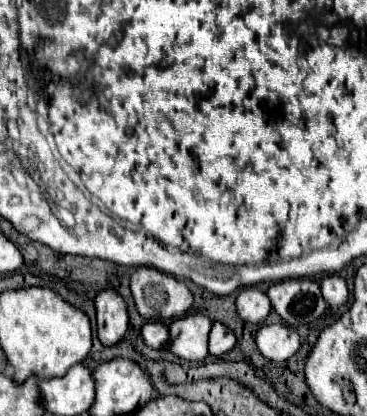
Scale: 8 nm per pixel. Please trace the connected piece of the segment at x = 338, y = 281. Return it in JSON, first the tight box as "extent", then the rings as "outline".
{"extent":[320,276,348,308],"outline":[[[326,276],[320,282],[320,290],[326,298],[326,304],[332,308],[338,308],[348,300],[348,286],[340,276]]]}

